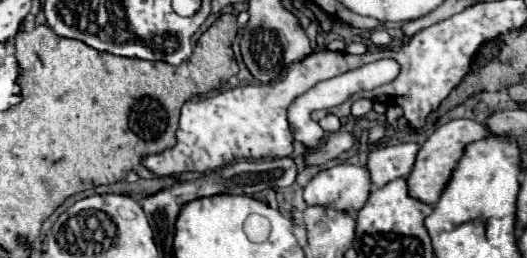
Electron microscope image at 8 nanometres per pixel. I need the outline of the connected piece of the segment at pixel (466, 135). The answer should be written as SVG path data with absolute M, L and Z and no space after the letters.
M453 119L445 125L441 125L439 129L435 129L433 135L419 147L415 165L413 165L413 169L407 177L409 197L413 197L417 201L423 201L423 203L429 203L429 205L435 205L437 199L441 197L441 191L447 185L453 169L457 167L457 161L461 159L463 147L469 141L477 141L477 139L487 137L487 135L489 135L489 131L481 123L471 121L471 119Z

